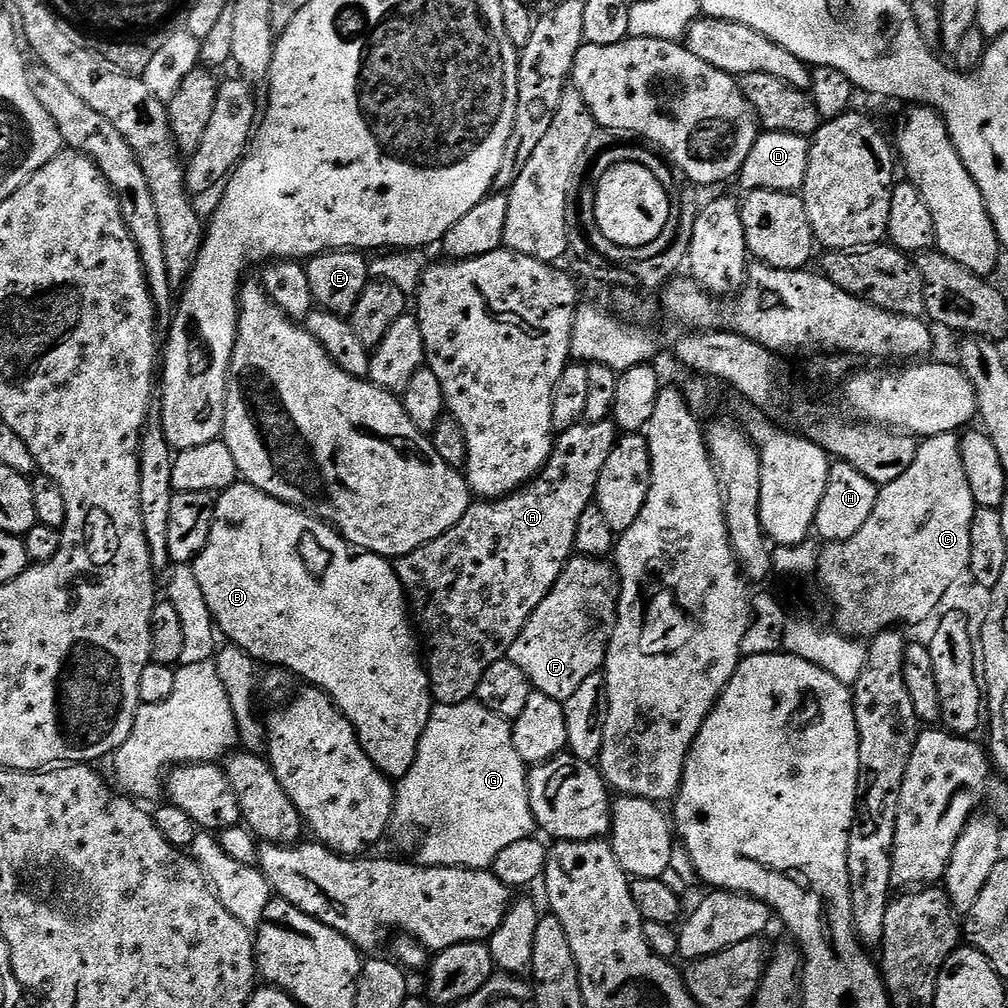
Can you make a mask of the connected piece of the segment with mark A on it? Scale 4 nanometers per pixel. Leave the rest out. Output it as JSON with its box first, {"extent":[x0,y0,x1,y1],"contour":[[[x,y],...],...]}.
{"extent":[395,419,618,704],"contour":[[[611,419],[594,424],[581,422],[570,426],[570,430],[559,433],[555,437],[552,456],[535,480],[525,484],[517,492],[511,492],[510,495],[504,496],[501,500],[472,503],[462,519],[450,530],[446,530],[446,534],[426,542],[418,550],[401,556],[395,561],[396,577],[400,579],[400,585],[404,588],[406,603],[415,623],[418,625],[419,635],[422,637],[422,648],[426,653],[428,685],[432,687],[432,699],[436,704],[461,704],[473,699],[478,690],[478,682],[482,682],[482,674],[486,674],[486,670],[490,670],[490,666],[494,666],[494,662],[507,657],[510,646],[514,646],[518,634],[522,634],[526,622],[532,617],[534,610],[538,610],[542,598],[546,598],[546,594],[552,592],[552,588],[558,582],[558,578],[564,573],[565,566],[568,565],[569,560],[574,555],[578,522],[581,520],[586,506],[590,506],[596,499],[598,474],[602,474],[602,466],[606,466],[606,458],[610,458],[610,450],[614,450],[617,439],[618,429]]]}

